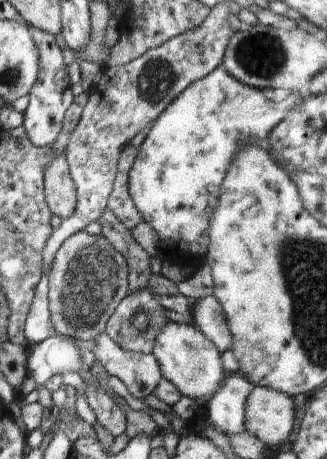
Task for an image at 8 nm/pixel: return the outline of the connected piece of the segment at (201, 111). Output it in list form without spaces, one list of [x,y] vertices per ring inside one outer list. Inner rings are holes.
[[[216,67],[209,75],[203,77],[203,79],[193,82],[181,95],[177,95],[177,99],[165,109],[163,113],[152,123],[151,129],[147,132],[143,143],[139,146],[139,151],[135,156],[135,161],[131,166],[128,173],[128,192],[135,204],[135,207],[140,211],[142,221],[148,223],[159,236],[159,241],[162,243],[163,251],[168,252],[172,259],[184,259],[188,258],[192,260],[196,257],[205,257],[208,252],[209,239],[209,226],[210,219],[213,215],[214,209],[218,204],[220,198],[220,185],[225,177],[227,171],[231,167],[234,155],[242,146],[248,145],[263,145],[266,143],[268,135],[272,129],[275,128],[289,113],[295,109],[299,109],[305,93],[292,91],[287,99],[284,99],[280,103],[274,103],[271,100],[267,100],[263,93],[259,89],[253,89],[253,87],[240,83],[234,77],[231,77],[227,71],[223,71],[221,67]]]

